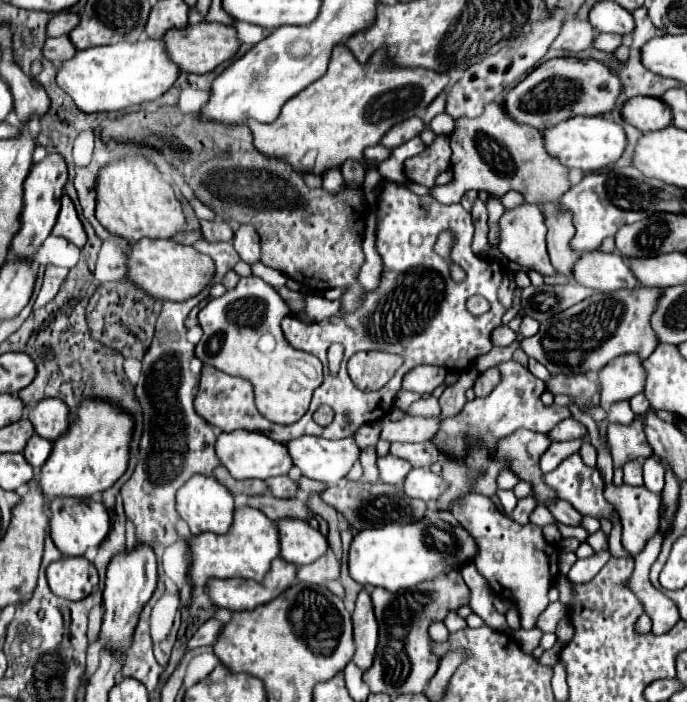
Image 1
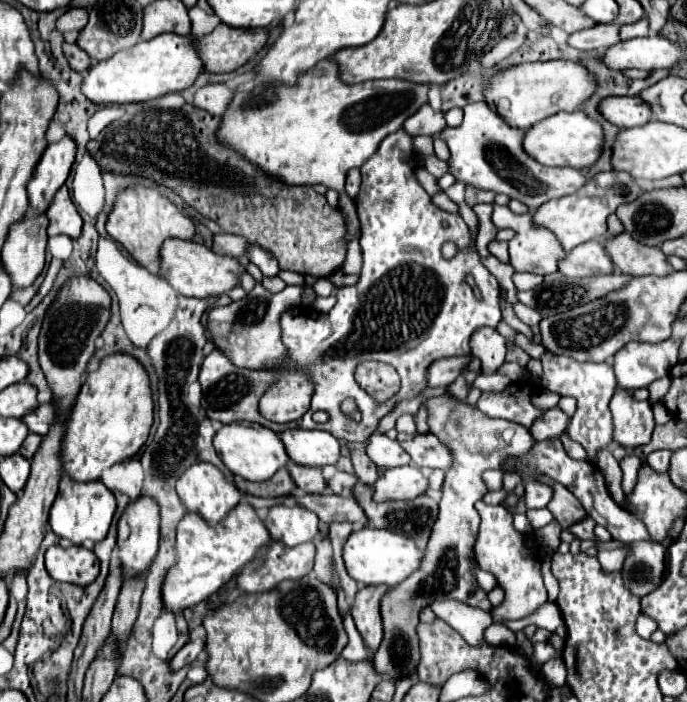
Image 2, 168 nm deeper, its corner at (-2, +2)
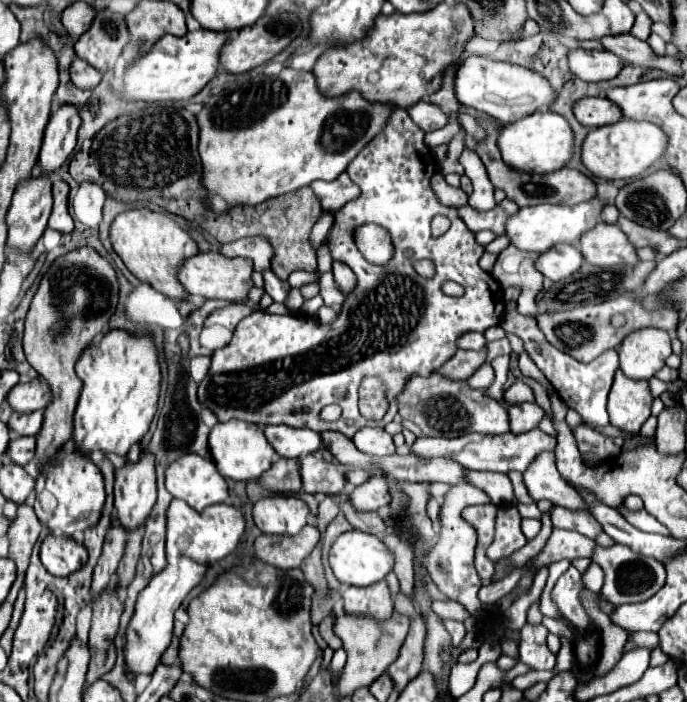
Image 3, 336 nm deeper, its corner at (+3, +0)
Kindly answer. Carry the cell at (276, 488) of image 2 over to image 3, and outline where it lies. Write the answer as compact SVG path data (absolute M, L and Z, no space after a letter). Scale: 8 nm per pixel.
M276 459L276 463L258 479L258 483L272 491L272 493L284 493L284 495L296 495L302 489L300 473L296 467L296 459Z

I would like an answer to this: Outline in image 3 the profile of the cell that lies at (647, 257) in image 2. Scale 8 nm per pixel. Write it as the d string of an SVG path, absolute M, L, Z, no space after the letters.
M598 223L580 239L580 251L588 263L598 267L634 267L640 263L636 249L618 225Z

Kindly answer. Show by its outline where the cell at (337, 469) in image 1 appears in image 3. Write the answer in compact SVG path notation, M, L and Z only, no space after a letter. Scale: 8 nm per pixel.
M272 425L272 427L266 427L264 433L268 435L268 443L272 443L276 453L286 459L300 459L304 455L320 451L322 447L320 433L314 433L308 429Z

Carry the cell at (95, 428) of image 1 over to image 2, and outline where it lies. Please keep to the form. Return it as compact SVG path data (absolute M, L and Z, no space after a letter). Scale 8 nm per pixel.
M113 353L99 361L97 371L87 379L77 395L67 421L63 441L63 471L75 481L97 481L103 469L131 459L147 441L153 425L153 395L145 367L127 353Z

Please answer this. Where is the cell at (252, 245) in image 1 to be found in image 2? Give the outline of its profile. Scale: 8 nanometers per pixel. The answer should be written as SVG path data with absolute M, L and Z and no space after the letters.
M251 245L249 261L255 263L263 271L265 277L275 277L279 273L279 265L277 265L277 259L273 257L273 253L269 253L257 245Z

